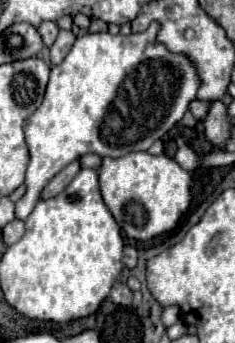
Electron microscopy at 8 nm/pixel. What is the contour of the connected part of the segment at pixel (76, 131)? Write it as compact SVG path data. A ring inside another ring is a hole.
M154 21L150 23L150 27L142 33L132 33L132 35L110 35L110 33L88 33L84 37L78 37L72 51L66 55L66 59L52 67L52 73L50 73L50 81L48 81L48 87L46 87L46 93L44 93L44 101L42 105L36 109L36 113L32 113L26 121L24 121L24 135L26 135L26 145L28 145L28 151L30 151L30 163L28 163L28 169L26 169L26 195L16 203L16 217L18 219L26 219L34 205L38 203L40 199L40 193L44 189L44 185L60 171L64 169L66 165L70 165L74 159L78 159L80 155L86 155L86 153L96 153L100 157L124 157L126 153L132 153L132 151L148 151L148 147L158 141L164 133L168 133L182 117L184 113L188 111L188 105L196 99L196 91L200 89L200 77L198 77L198 71L196 71L196 65L182 53L172 53L168 51L162 43L156 41L156 35L158 35L158 29L160 25Z

